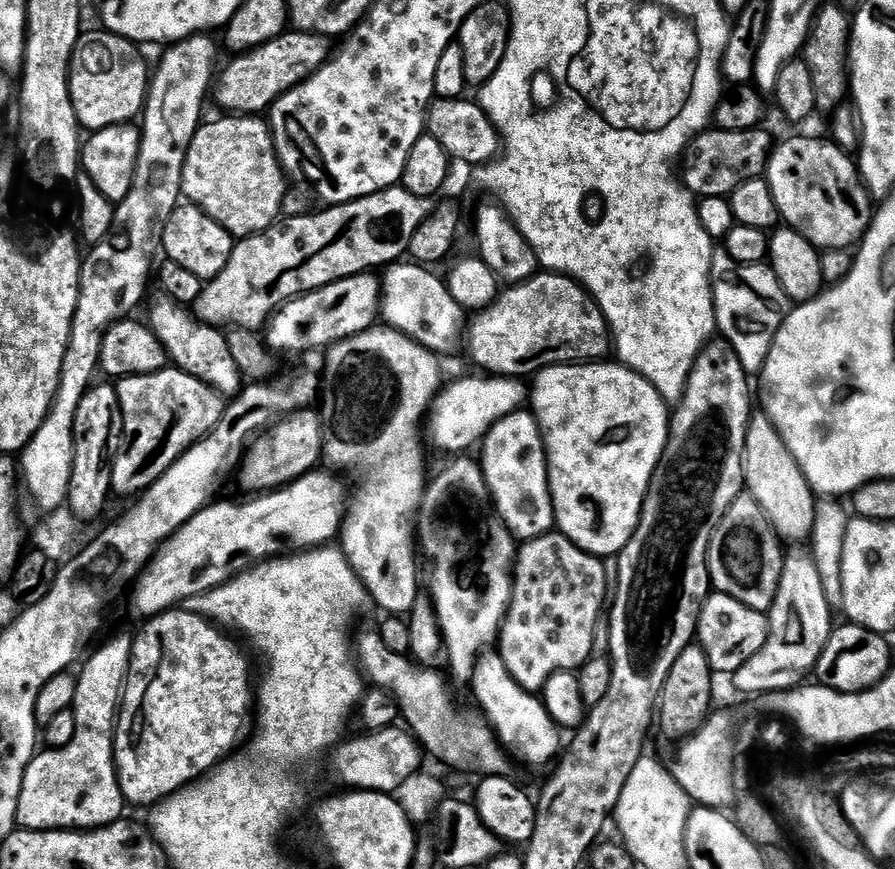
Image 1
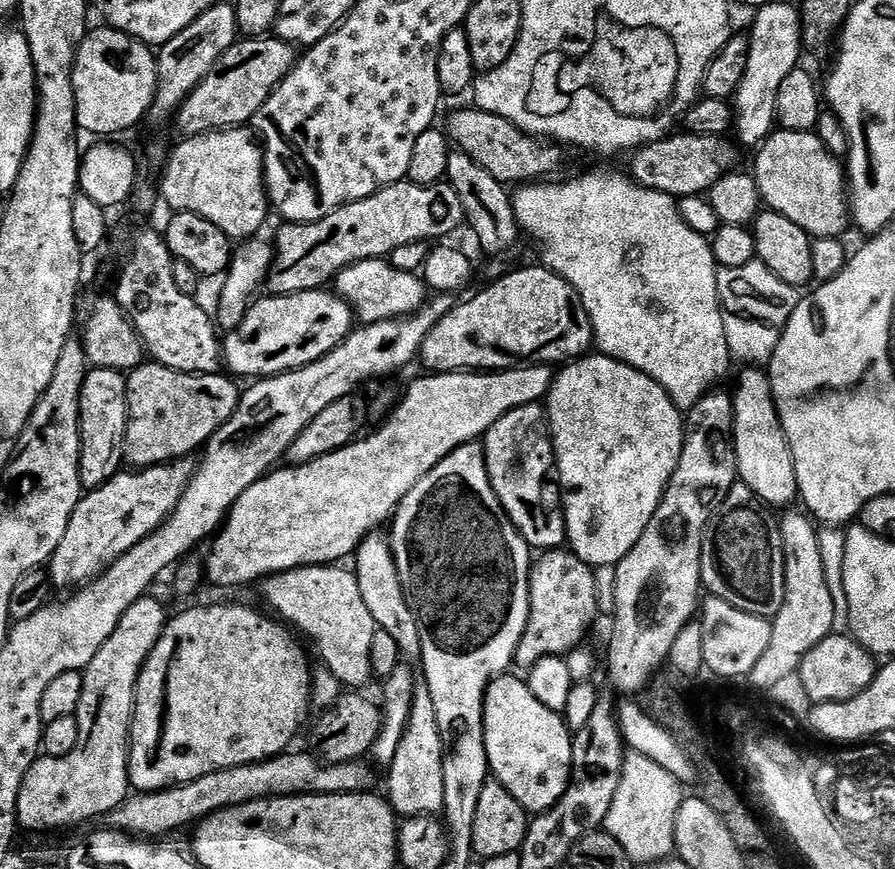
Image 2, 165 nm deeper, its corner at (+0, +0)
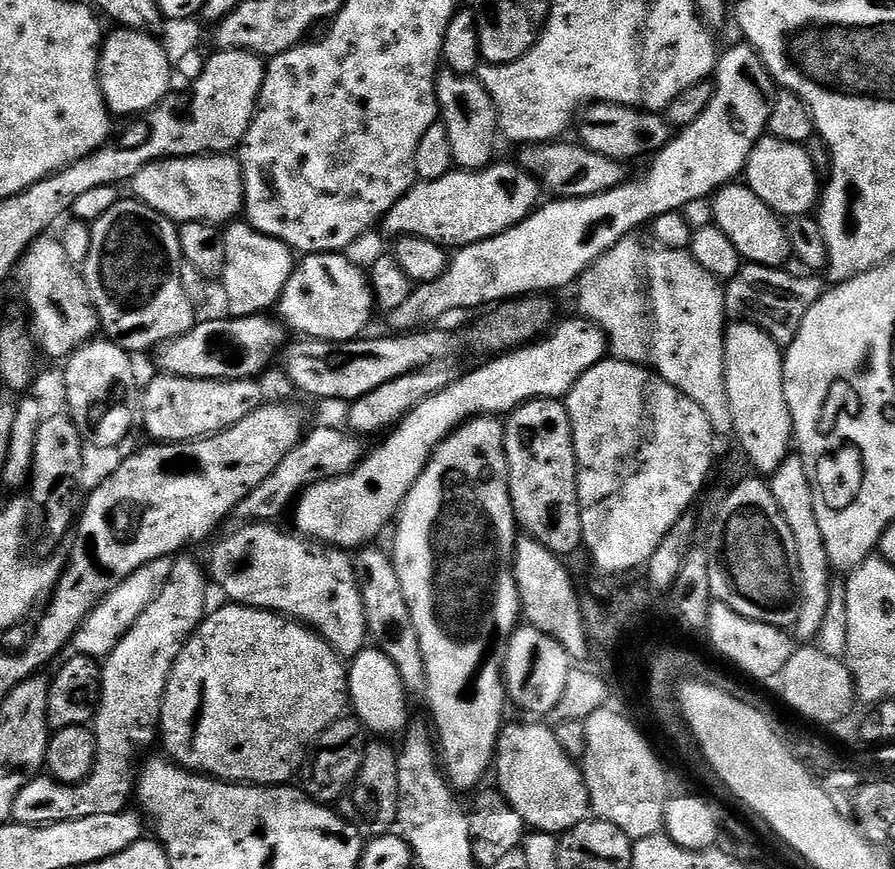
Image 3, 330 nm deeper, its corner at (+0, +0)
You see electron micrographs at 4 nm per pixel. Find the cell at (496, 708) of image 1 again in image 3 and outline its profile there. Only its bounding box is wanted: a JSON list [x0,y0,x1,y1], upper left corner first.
[494,724,590,834]

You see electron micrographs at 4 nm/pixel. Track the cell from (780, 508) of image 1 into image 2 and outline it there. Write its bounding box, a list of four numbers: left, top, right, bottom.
[730,368,797,504]

